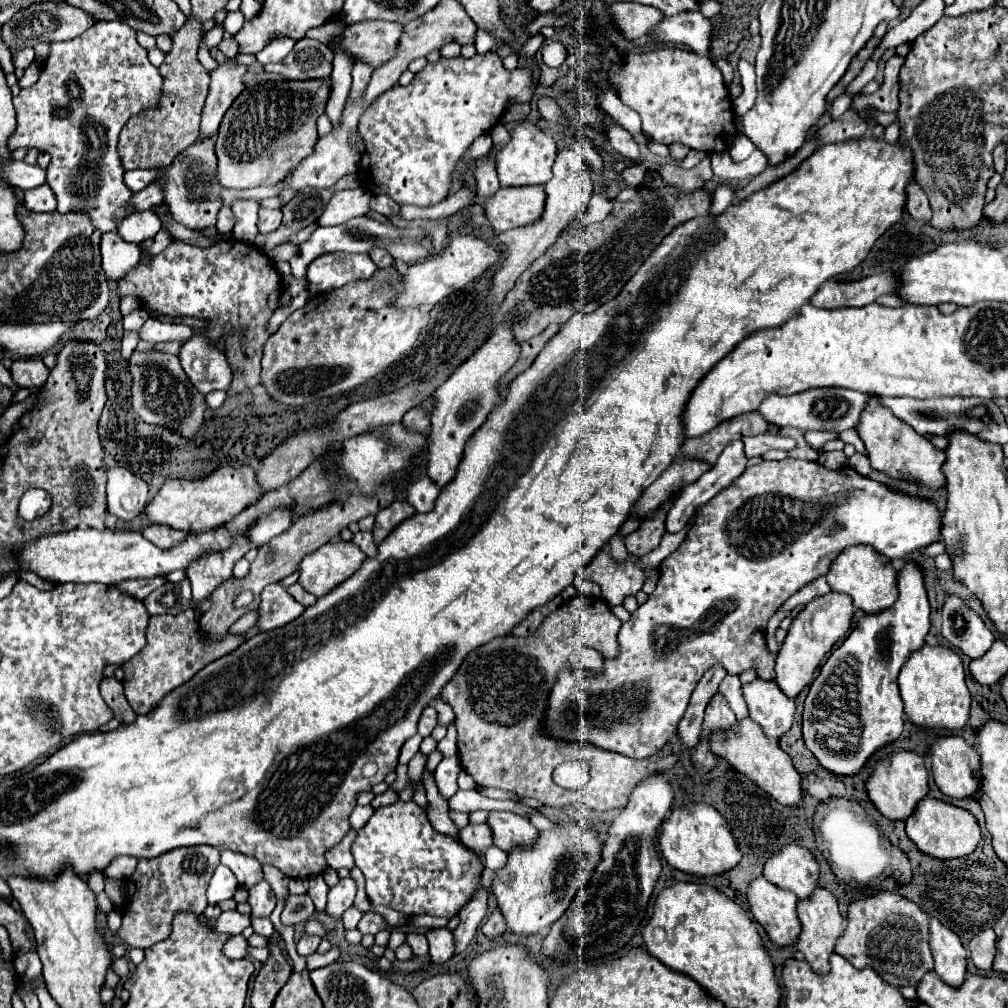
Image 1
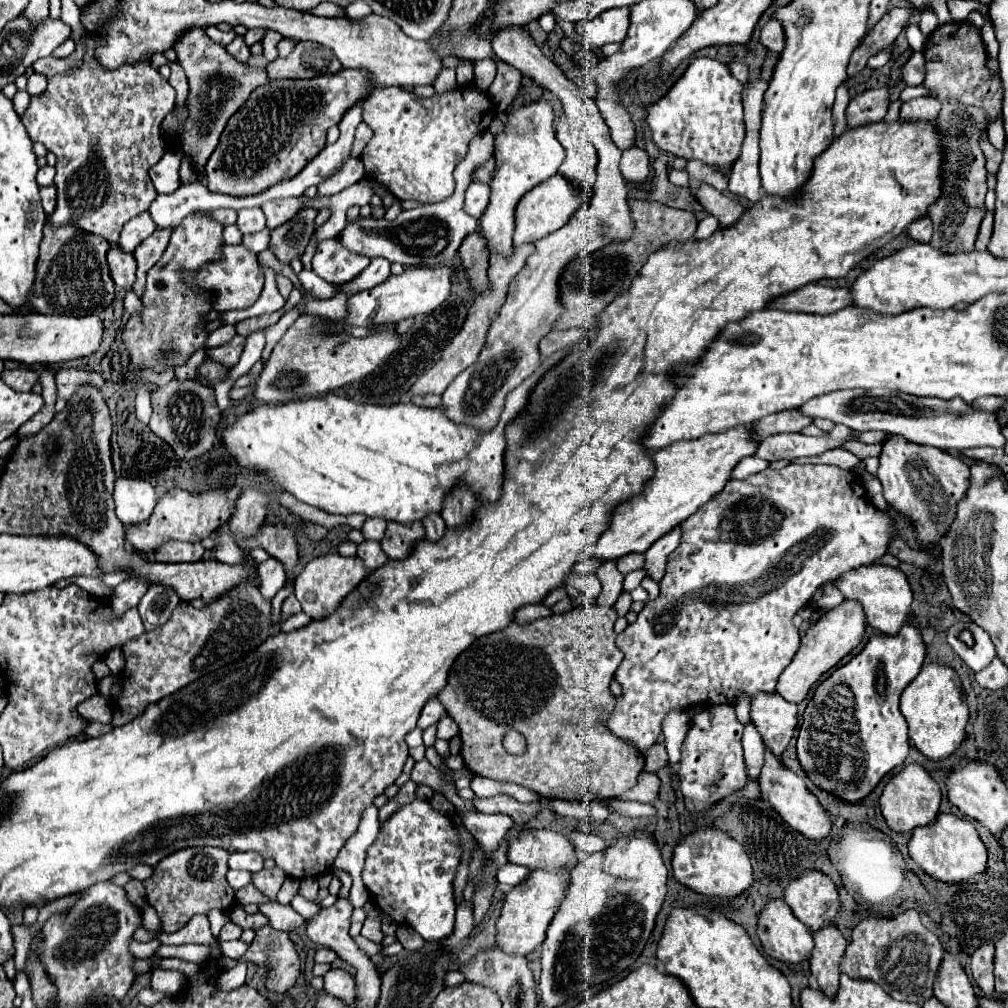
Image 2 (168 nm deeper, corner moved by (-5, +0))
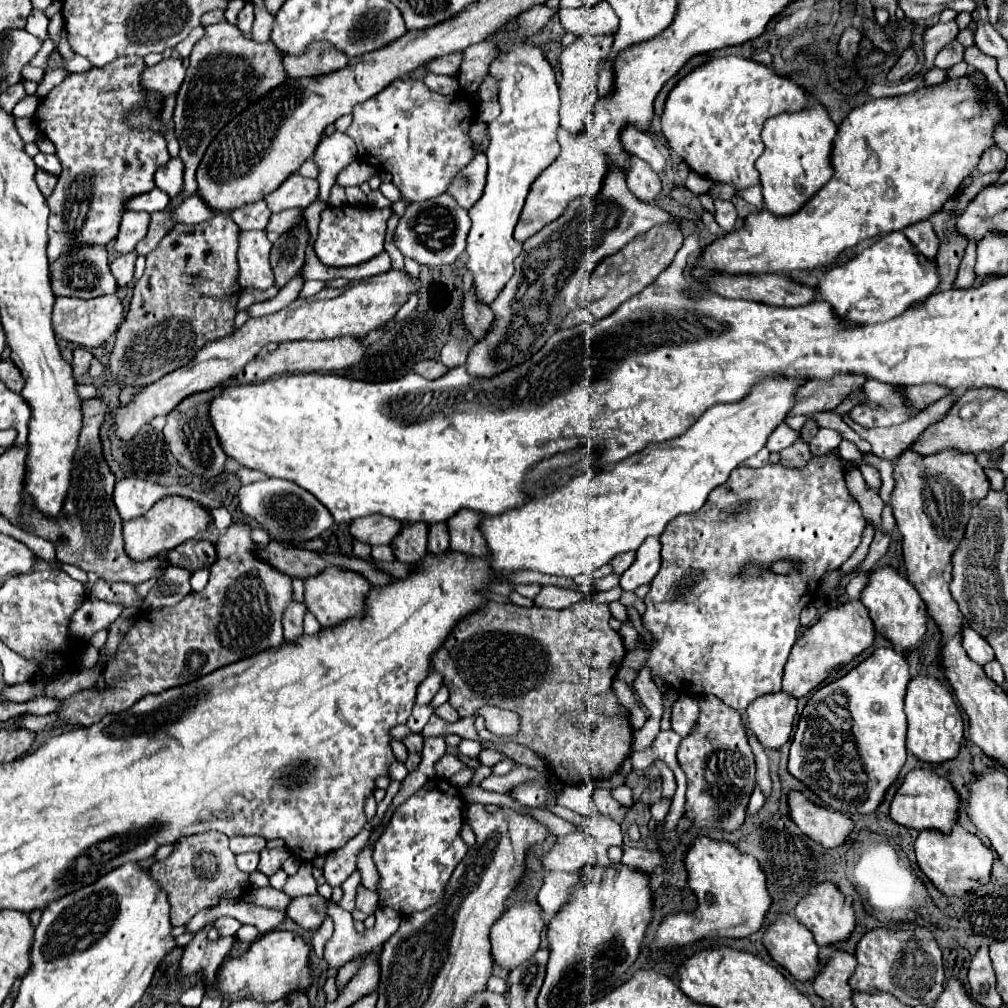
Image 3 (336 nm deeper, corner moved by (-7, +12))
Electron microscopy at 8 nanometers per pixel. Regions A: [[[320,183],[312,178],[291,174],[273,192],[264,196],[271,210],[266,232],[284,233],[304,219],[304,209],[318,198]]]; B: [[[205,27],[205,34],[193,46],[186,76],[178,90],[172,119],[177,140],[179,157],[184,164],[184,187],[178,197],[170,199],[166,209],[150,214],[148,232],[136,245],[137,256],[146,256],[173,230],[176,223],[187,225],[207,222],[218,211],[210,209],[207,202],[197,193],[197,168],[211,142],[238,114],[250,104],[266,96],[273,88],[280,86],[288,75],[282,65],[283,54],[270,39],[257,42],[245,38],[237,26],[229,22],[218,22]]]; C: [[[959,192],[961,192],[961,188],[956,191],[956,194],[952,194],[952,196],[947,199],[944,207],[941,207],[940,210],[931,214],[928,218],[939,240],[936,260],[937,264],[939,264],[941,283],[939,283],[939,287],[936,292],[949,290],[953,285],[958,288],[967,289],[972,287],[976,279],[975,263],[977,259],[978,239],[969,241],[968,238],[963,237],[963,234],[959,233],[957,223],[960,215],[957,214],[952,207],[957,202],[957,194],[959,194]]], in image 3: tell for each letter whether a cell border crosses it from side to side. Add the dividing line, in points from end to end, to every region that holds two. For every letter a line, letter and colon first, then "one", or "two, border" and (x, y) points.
A: two, border (303, 209), (282, 209), (272, 213)
B: two, border (196, 193), (187, 197), (171, 211), (171, 217), (176, 222)
C: two, border (970, 241), (966, 244), (963, 251), (954, 284)

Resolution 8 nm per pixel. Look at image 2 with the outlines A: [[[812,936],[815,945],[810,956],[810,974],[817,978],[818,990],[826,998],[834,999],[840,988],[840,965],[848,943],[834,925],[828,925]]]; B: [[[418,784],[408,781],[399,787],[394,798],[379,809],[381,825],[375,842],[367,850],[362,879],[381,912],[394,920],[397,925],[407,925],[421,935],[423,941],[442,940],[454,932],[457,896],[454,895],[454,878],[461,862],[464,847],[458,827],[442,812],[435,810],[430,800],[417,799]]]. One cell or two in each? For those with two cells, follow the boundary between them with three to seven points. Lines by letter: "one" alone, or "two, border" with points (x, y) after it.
A: one
B: two, border (416, 799), (400, 807), (382, 825)

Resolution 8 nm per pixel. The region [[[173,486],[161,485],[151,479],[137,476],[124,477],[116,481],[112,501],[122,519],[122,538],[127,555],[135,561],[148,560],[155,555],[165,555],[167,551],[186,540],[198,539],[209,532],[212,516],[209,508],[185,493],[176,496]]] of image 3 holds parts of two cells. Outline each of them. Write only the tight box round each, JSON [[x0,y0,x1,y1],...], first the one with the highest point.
[[112,476,174,521],[122,493,212,561]]

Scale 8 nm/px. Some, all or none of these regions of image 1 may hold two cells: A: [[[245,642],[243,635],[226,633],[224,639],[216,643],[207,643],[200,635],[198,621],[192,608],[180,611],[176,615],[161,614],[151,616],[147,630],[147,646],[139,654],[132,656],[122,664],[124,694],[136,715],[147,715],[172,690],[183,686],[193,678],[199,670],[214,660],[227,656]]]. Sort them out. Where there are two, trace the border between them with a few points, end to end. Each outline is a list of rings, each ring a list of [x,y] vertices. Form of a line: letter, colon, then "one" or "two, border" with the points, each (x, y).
A: one

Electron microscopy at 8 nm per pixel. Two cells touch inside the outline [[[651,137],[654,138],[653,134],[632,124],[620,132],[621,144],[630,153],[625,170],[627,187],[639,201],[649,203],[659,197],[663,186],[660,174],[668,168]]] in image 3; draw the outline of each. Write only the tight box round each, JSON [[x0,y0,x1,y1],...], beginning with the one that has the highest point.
[[620,124,668,174],[626,155,662,202]]

